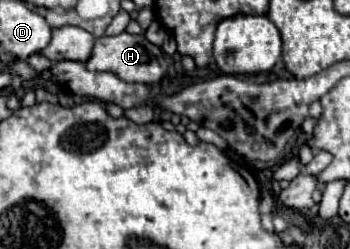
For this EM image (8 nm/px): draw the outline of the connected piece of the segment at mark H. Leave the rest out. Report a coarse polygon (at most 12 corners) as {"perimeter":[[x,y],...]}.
{"perimeter":[[144,34],[96,38],[88,70],[156,84],[168,56]]}

